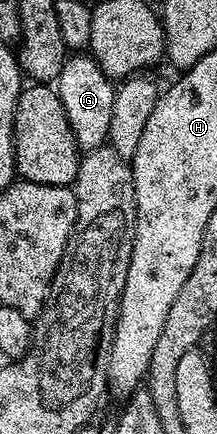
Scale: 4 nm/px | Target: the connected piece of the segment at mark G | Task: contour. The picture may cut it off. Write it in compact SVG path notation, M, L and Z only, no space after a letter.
M74 54L66 59L56 81L56 91L64 106L64 114L72 128L74 140L83 153L101 148L107 143L112 122L112 102L115 85L100 70L93 55Z

